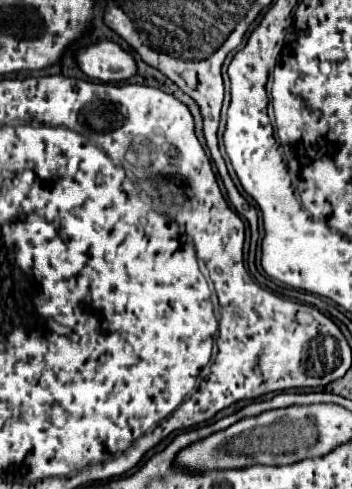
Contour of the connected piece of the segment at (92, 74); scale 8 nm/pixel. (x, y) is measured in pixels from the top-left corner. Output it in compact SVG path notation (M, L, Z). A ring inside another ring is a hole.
M97 42L79 50L77 64L89 78L101 82L123 82L137 74L133 54L115 42Z

